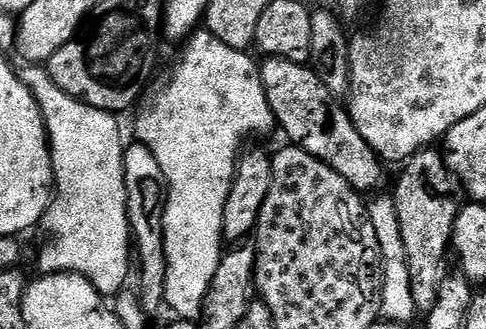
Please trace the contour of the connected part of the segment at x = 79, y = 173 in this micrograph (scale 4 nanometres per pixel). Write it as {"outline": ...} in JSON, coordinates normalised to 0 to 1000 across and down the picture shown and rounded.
{"outline":[[[51,191],[35,210],[35,234],[64,277],[93,365],[101,462],[109,471],[113,584],[97,650],[101,736],[84,769],[86,833],[160,830],[210,897],[239,897],[259,875],[270,805],[270,711],[261,666],[261,568],[253,544],[253,483],[259,444],[249,441],[243,359],[230,343],[187,325],[165,301],[138,289],[101,234],[99,207],[84,191]]]}

